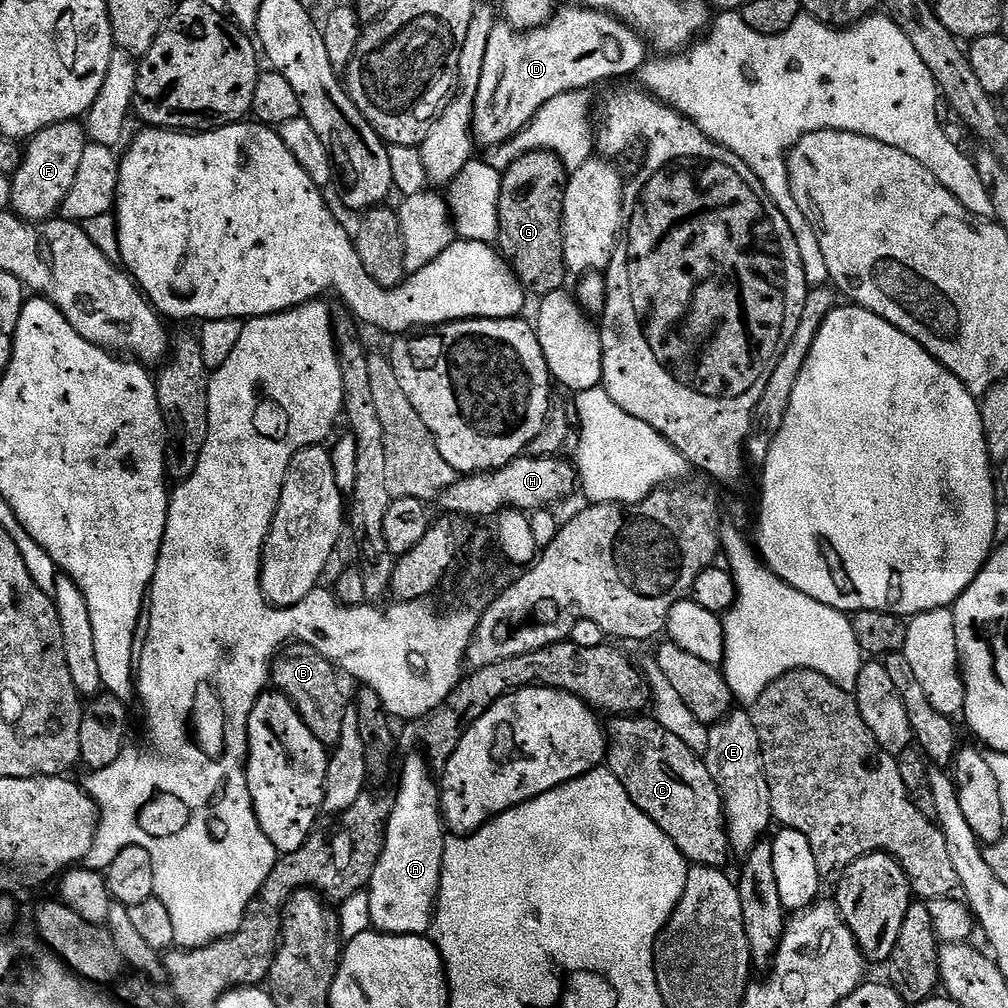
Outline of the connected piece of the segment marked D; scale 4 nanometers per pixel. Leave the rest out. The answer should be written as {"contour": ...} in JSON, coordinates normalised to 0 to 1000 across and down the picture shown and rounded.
{"contour":[[[553,7],[538,26],[513,30],[502,22],[494,22],[486,30],[486,42],[482,42],[482,63],[478,64],[478,81],[474,81],[474,97],[470,97],[468,137],[480,149],[487,149],[508,139],[554,93],[586,88],[586,83],[598,79],[615,79],[618,75],[630,76],[645,56],[645,48],[635,33],[603,12],[588,8]]]}

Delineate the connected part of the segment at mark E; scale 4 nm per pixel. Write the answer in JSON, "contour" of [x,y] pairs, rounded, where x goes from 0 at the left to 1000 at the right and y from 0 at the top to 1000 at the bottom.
{"contour":[[[727,704],[718,714],[702,723],[702,743],[696,747],[699,760],[704,764],[718,793],[718,813],[722,819],[722,840],[731,850],[737,851],[759,832],[762,820],[767,820],[764,780],[760,776],[758,753],[754,743],[752,724],[746,715],[745,705]]]}

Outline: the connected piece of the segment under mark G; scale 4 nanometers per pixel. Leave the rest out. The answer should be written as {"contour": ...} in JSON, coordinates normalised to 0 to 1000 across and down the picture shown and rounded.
{"contour":[[[523,151],[518,157],[514,157],[504,167],[499,168],[499,175],[497,177],[497,196],[494,200],[494,216],[496,217],[496,228],[494,237],[494,246],[502,255],[505,262],[507,262],[512,274],[515,276],[517,282],[525,291],[528,290],[532,296],[539,296],[545,294],[547,290],[555,290],[561,285],[560,277],[565,274],[562,260],[560,259],[560,241],[558,240],[558,208],[560,207],[560,187],[563,183],[563,176],[565,174],[560,162],[556,160],[549,151]]]}

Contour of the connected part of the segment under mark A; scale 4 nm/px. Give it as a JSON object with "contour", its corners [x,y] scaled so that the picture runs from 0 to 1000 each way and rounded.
{"contour":[[[417,750],[407,751],[397,766],[379,851],[375,851],[375,859],[371,859],[366,882],[368,920],[392,929],[422,928],[430,920],[437,887],[442,818],[437,807],[434,771],[429,771],[426,755]]]}

